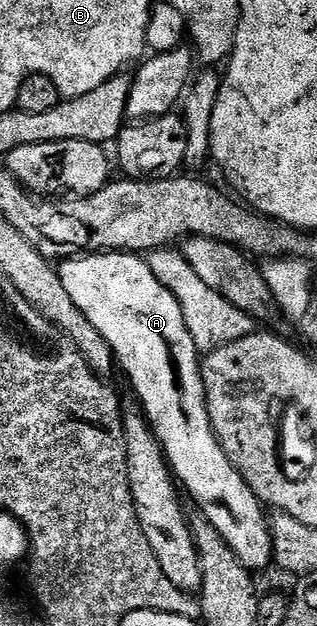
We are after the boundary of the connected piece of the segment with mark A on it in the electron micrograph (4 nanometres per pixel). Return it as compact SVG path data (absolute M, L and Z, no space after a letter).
M124 250L120 252L95 252L92 254L82 254L72 258L66 258L60 261L59 271L61 274L61 281L63 287L67 289L67 294L71 294L71 302L75 302L75 306L79 306L79 310L83 310L83 314L87 318L87 322L91 322L91 326L95 326L95 330L99 330L99 334L103 334L105 341L111 346L116 363L125 371L125 376L129 379L129 384L133 387L135 395L141 399L139 403L140 411L143 413L146 420L149 421L150 428L153 429L155 438L161 444L161 451L165 454L165 460L169 464L169 471L175 477L176 483L183 489L187 495L193 499L193 504L198 508L200 515L203 519L209 523L213 529L217 532L221 540L229 547L233 556L241 563L242 568L246 570L254 570L253 568L265 568L268 564L271 564L272 545L268 538L268 529L265 523L265 516L261 514L263 511L263 505L260 500L257 499L256 494L249 489L246 482L231 466L226 455L223 454L221 447L217 442L217 436L213 433L213 428L210 426L208 412L205 406L204 388L201 382L201 372L199 365L199 353L195 342L191 338L191 334L187 330L187 326L183 322L182 311L179 310L179 304L175 302L175 296L171 294L169 290L153 274L151 274L151 268L146 259L143 259L140 255L126 252Z

